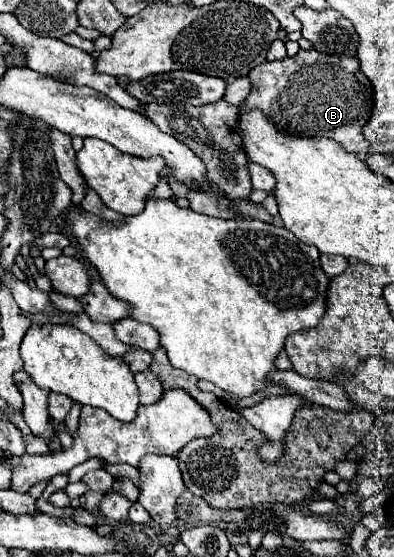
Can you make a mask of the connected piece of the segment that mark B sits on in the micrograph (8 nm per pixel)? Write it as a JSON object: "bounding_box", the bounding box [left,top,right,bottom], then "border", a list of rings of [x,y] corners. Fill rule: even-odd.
{"bounding_box":[239,49,373,155],"border":[[[315,49],[311,51],[299,51],[295,57],[285,57],[281,61],[265,61],[257,69],[249,73],[251,79],[251,95],[243,101],[239,107],[239,113],[247,113],[253,109],[261,109],[265,117],[269,117],[285,135],[293,137],[327,137],[337,143],[347,153],[355,155],[365,155],[369,149],[369,143],[365,141],[361,129],[371,117],[373,111],[373,85],[367,79],[367,75],[359,67],[357,57],[335,57],[335,55],[325,55]]]}

